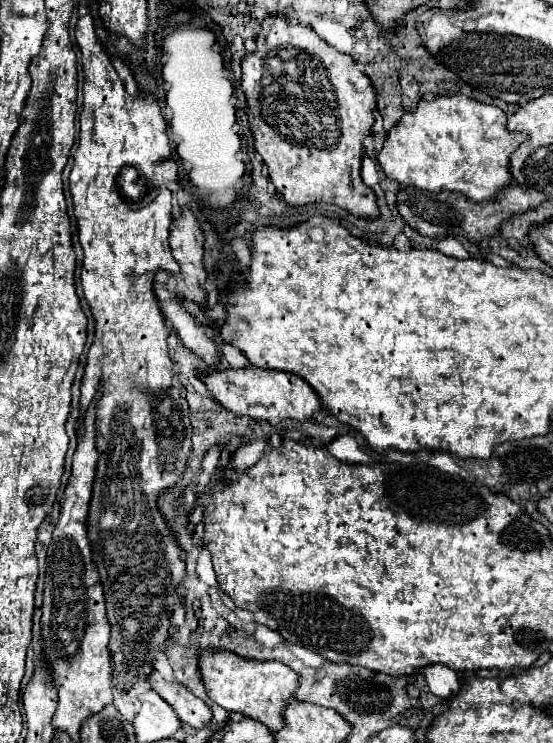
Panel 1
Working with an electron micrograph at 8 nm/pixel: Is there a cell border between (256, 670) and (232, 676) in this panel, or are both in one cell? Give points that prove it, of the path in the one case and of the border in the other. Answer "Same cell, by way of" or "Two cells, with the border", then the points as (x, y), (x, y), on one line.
Same cell, by way of (244, 672)

